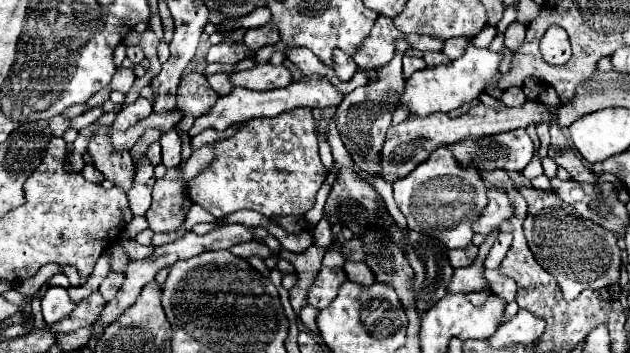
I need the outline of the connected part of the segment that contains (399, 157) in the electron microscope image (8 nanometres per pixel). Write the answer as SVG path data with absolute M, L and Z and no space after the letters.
M529 101L523 107L507 109L507 111L493 111L487 109L483 103L477 103L469 109L469 113L461 117L449 117L447 113L431 113L427 117L407 117L399 125L391 125L387 131L387 139L383 143L381 155L379 155L379 165L381 165L381 177L383 181L395 183L399 177L407 177L419 163L423 163L437 147L441 145L451 145L451 143L461 143L465 139L479 141L483 137L495 135L495 133L505 133L513 129L525 129L529 123L543 123L549 121L551 107L543 107L543 103Z

